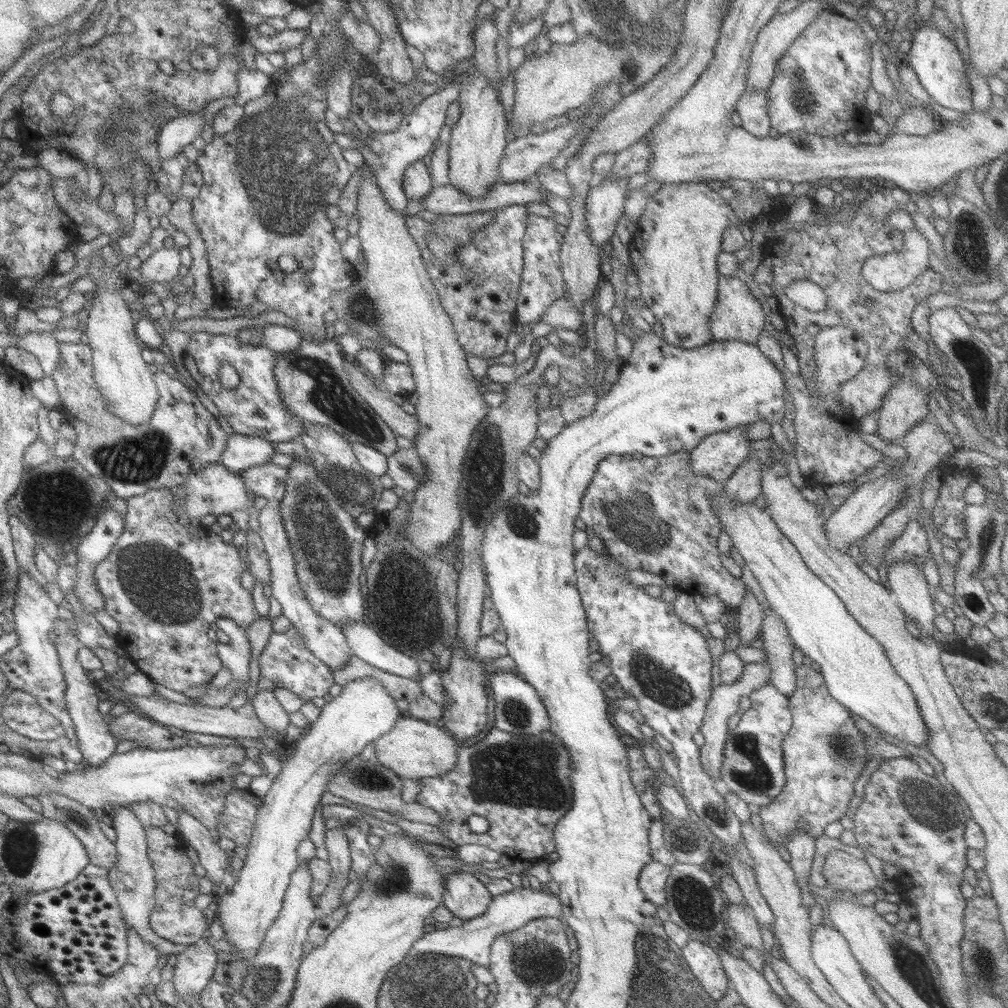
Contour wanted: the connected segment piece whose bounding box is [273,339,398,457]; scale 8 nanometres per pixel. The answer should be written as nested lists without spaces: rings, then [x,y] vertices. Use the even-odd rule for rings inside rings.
[[[304,339],[294,352],[285,355],[274,355],[273,375],[277,381],[277,388],[281,390],[279,397],[287,411],[303,424],[325,426],[335,430],[339,436],[343,436],[349,443],[359,443],[371,448],[388,457],[397,451],[394,432],[371,410],[371,407],[353,390],[345,371],[342,352],[335,340],[325,340],[321,343],[306,342]]]

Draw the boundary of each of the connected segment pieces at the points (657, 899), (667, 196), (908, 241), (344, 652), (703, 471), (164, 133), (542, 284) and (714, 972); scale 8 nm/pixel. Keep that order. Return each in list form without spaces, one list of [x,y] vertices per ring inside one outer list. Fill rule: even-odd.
[[[651,860],[639,870],[639,876],[636,878],[637,886],[643,896],[656,907],[665,904],[664,886],[667,875],[669,875],[668,866]]]
[[[704,183],[662,184],[651,194],[643,214],[637,220],[636,230],[625,248],[629,252],[629,269],[637,275],[639,298],[661,326],[661,339],[670,346],[693,349],[712,338],[709,332],[709,314],[716,300],[716,285],[719,274],[716,272],[716,259],[720,254],[721,234],[729,226],[747,226],[739,221],[728,204]]]
[[[915,229],[902,232],[902,250],[897,253],[889,253],[881,256],[867,258],[863,261],[860,276],[863,281],[878,292],[899,292],[906,290],[917,276],[928,269],[928,258],[930,252],[925,238]]]
[[[279,506],[275,508],[261,508],[256,512],[259,523],[257,530],[258,537],[261,539],[265,556],[267,556],[267,564],[269,564],[269,580],[270,596],[275,598],[275,602],[279,603],[281,608],[281,616],[289,620],[290,626],[293,626],[299,632],[299,638],[303,640],[305,648],[317,658],[321,660],[329,670],[337,670],[345,664],[349,651],[347,643],[340,628],[333,626],[331,622],[323,620],[319,614],[315,614],[315,610],[311,610],[309,602],[305,600],[303,592],[299,590],[299,584],[295,578],[295,564],[293,564],[293,554],[289,550],[289,542],[285,536],[285,528],[281,522],[281,514],[279,514]]]
[[[749,424],[745,426],[735,426],[727,432],[710,433],[699,441],[689,451],[689,468],[695,476],[705,476],[704,478],[711,478],[720,484],[745,460],[745,456],[751,454],[751,440],[748,439],[745,430]]]
[[[201,112],[181,114],[161,124],[161,129],[155,137],[157,154],[162,160],[171,158],[183,150],[186,144],[191,144],[195,137],[201,136],[204,124]]]
[[[528,214],[526,217],[526,228],[521,238],[522,245],[522,272],[520,275],[519,289],[516,294],[515,322],[525,329],[539,322],[545,309],[565,297],[566,286],[564,286],[560,272],[558,252],[562,235],[555,230],[554,219],[542,218]]]
[[[691,937],[680,948],[680,954],[699,986],[713,1000],[719,1000],[727,989],[728,981],[716,950]]]

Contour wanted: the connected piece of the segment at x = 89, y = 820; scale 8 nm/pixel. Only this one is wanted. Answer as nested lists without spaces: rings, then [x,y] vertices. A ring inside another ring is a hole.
[[[57,792],[39,794],[37,800],[41,804],[40,816],[63,824],[85,849],[89,863],[107,870],[115,865],[115,846],[105,838],[94,818],[99,813]]]

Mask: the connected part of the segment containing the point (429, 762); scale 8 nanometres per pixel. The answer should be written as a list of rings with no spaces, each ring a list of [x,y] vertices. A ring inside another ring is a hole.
[[[400,717],[395,725],[373,743],[376,760],[401,780],[419,780],[450,772],[457,763],[461,745],[449,732],[431,726],[425,721]]]

